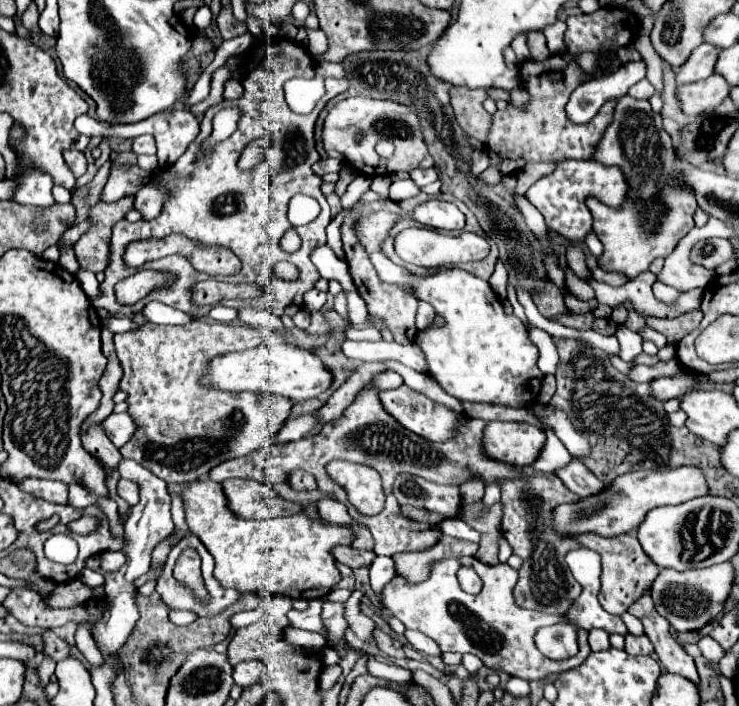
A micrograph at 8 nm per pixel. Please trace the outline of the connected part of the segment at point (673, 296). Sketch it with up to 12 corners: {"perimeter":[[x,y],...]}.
{"perimeter":[[653,284],[657,300],[671,304],[679,298],[679,292],[667,284]]}

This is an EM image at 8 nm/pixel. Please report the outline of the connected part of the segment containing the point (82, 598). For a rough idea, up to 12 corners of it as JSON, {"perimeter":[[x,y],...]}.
{"perimeter":[[79,578],[59,584],[45,600],[51,608],[71,608],[93,598]]}

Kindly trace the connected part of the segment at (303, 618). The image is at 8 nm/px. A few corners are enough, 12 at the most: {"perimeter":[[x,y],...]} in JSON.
{"perimeter":[[311,600],[309,608],[289,610],[289,620],[301,630],[323,632],[321,604]]}

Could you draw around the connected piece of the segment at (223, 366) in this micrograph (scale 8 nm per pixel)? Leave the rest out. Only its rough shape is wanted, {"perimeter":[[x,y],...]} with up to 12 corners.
{"perimeter":[[261,344],[217,356],[203,384],[301,402],[333,374],[313,352]]}

